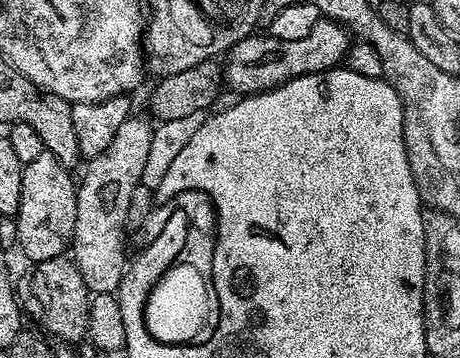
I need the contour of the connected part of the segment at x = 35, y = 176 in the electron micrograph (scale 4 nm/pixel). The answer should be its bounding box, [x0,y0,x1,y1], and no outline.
[16,154,76,263]

